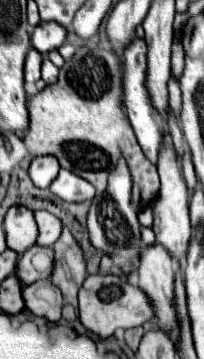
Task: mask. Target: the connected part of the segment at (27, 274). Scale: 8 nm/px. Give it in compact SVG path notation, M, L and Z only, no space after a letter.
M33 246L25 254L19 256L17 262L17 276L23 284L33 284L37 280L47 280L51 278L51 246Z

